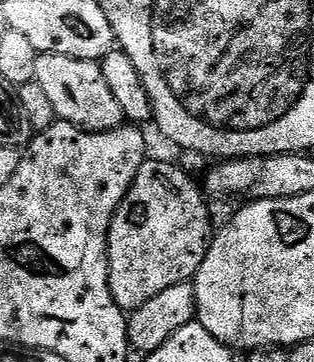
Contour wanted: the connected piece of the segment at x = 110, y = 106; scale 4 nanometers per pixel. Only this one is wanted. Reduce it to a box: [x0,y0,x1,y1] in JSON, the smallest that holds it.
[34,52,126,132]

